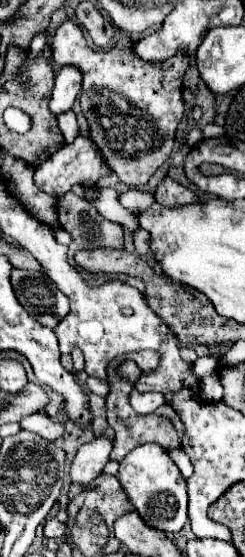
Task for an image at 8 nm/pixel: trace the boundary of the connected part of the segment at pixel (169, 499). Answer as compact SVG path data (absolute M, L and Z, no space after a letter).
M140 445L134 451L130 451L120 461L118 481L122 483L124 491L128 493L130 503L136 507L140 517L154 529L160 529L164 533L178 533L184 523L188 521L186 515L186 481L174 461L168 457L168 451L154 445Z

